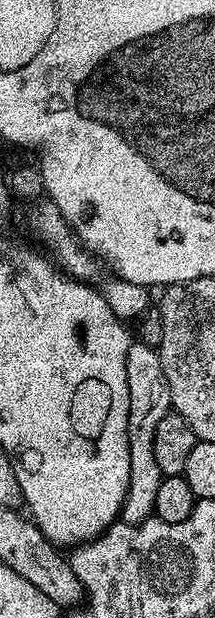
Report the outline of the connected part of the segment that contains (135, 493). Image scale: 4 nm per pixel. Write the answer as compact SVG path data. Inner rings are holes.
M135 340L128 347L128 359L126 360L126 370L128 371L128 419L126 420L126 442L130 450L128 451L128 491L122 504L120 520L129 525L139 525L154 517L154 508L156 507L156 491L160 491L162 482L162 472L160 466L156 463L156 427L164 415L171 412L170 403L170 383L164 375L162 365L163 354L155 346L146 345L144 342Z

